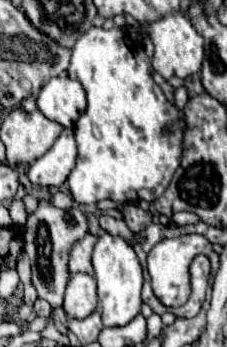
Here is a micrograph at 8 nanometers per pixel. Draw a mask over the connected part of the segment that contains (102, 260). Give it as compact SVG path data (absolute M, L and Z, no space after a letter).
M104 232L94 246L92 254L92 264L94 264L94 277L98 284L98 300L100 300L100 314L102 314L102 324L104 326L124 326L128 324L142 306L142 266L138 262L138 256L134 248L120 236L112 236Z

